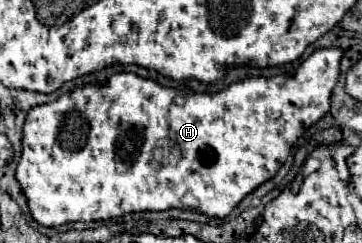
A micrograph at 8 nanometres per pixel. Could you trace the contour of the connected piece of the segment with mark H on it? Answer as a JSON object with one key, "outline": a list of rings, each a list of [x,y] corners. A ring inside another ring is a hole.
{"outline":[[[336,47],[332,49],[318,49],[314,51],[293,75],[283,74],[272,77],[272,79],[264,79],[264,77],[248,77],[242,83],[234,83],[228,89],[224,89],[222,93],[216,95],[204,95],[190,91],[189,89],[176,89],[162,87],[156,81],[150,79],[142,79],[134,73],[116,73],[110,77],[110,81],[104,87],[82,87],[82,89],[74,89],[66,95],[62,95],[60,99],[56,99],[54,103],[48,105],[36,105],[28,111],[24,129],[22,129],[22,159],[16,167],[16,179],[20,183],[20,187],[24,189],[24,195],[28,197],[28,207],[32,211],[34,221],[38,221],[40,225],[46,227],[58,227],[64,223],[72,223],[72,221],[106,221],[112,217],[120,217],[124,213],[136,213],[136,211],[166,211],[172,207],[184,207],[184,209],[198,209],[200,213],[206,213],[210,217],[226,217],[232,213],[232,209],[248,195],[252,193],[258,185],[262,185],[264,181],[272,179],[276,175],[276,171],[280,169],[280,165],[286,161],[292,145],[296,143],[296,139],[304,133],[306,127],[310,127],[312,123],[316,123],[318,119],[322,119],[328,109],[330,109],[330,95],[332,89],[336,85],[338,73],[340,73],[340,59],[342,59],[342,51],[336,51]],[[177,90],[185,90],[187,96],[184,99],[176,97]],[[184,197],[192,197],[192,203],[186,203]]]}

